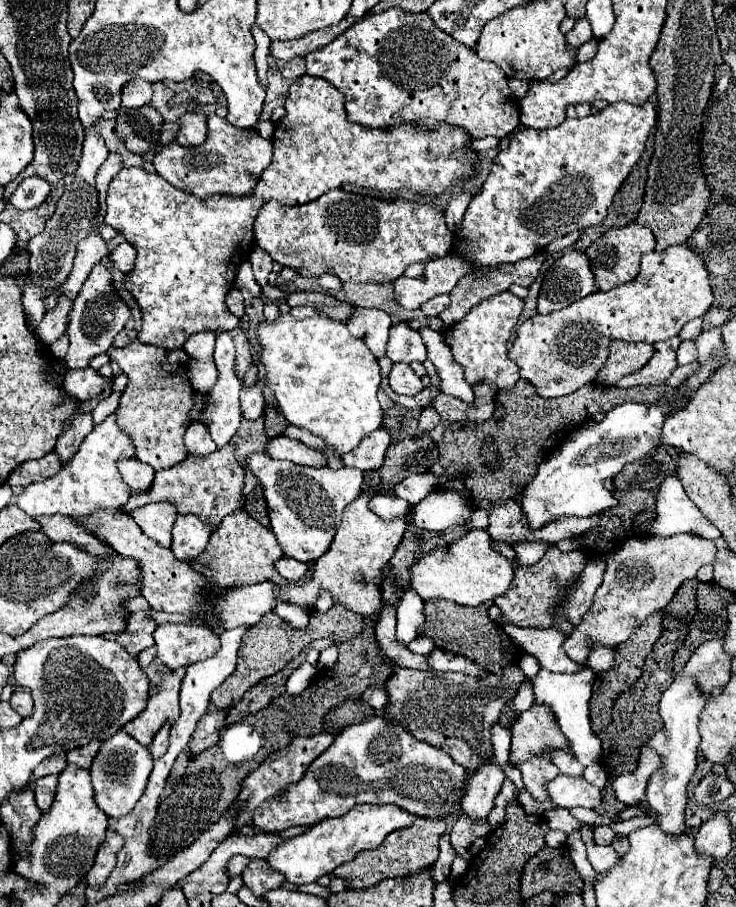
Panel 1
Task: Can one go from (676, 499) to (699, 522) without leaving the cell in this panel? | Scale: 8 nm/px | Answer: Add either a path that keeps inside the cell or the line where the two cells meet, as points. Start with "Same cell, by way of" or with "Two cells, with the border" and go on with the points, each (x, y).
Same cell, by way of (686, 513)

